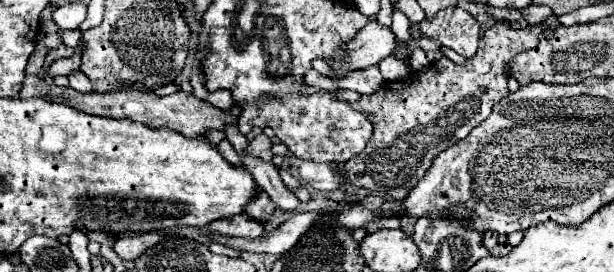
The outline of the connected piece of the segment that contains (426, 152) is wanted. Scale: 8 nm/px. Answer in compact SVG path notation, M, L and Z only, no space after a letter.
M556 16L548 18L542 26L528 26L524 30L514 30L510 24L496 22L482 34L478 52L472 58L466 58L464 64L440 58L422 72L410 72L404 80L384 82L380 90L370 96L362 94L352 108L362 114L372 114L370 122L374 126L374 134L356 158L342 164L344 174L348 174L348 184L366 188L382 198L404 200L408 190L424 178L432 160L448 146L466 138L474 126L490 116L492 106L508 96L506 72L512 58L536 48L538 34L544 28L550 30L558 24Z

